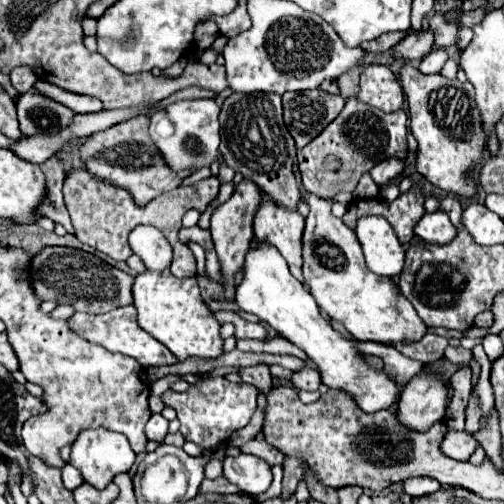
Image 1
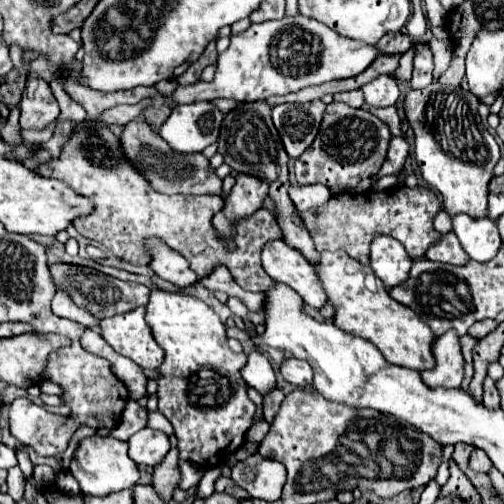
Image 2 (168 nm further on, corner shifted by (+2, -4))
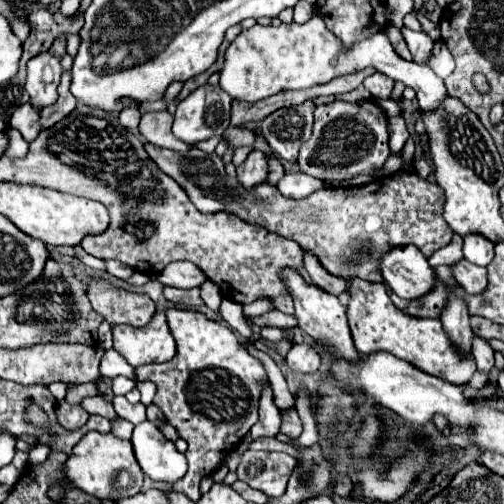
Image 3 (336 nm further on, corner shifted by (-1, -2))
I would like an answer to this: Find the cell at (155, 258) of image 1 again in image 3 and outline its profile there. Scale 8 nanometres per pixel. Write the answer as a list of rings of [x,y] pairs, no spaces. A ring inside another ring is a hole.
[[[177,261],[177,263],[171,263],[169,267],[165,267],[165,271],[161,271],[157,275],[157,279],[163,285],[171,285],[171,287],[179,287],[179,289],[193,289],[193,287],[199,287],[207,277],[195,263]]]

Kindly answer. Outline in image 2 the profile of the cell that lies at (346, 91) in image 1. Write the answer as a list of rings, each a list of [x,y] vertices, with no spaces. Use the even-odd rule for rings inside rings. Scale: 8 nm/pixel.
[[[356,89],[356,91],[348,91],[348,93],[336,93],[334,101],[344,101],[350,107],[362,107],[364,105],[364,95],[362,95],[360,89]]]

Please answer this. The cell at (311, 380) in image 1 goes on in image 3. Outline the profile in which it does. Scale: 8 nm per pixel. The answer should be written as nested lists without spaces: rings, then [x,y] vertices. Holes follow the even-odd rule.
[[[293,345],[291,353],[287,353],[287,365],[293,371],[301,373],[315,373],[317,367],[321,365],[321,357],[313,351],[311,345]]]

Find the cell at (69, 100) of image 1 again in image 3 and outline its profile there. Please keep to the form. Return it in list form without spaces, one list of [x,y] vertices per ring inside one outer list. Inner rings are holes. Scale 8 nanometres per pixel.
[[[127,107],[119,113],[119,121],[121,125],[125,125],[125,129],[135,129],[139,125],[141,119],[141,111],[137,107]]]

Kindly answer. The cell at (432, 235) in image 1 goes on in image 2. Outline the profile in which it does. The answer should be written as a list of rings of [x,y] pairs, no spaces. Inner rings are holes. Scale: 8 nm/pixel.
[[[452,231],[442,233],[436,245],[430,245],[430,249],[426,251],[426,257],[430,261],[440,261],[440,263],[450,263],[450,265],[464,265],[468,261],[466,251],[460,247],[460,241]]]

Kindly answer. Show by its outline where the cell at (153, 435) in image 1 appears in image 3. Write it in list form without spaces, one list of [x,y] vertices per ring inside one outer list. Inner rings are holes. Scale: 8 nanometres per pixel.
[[[145,419],[135,427],[131,443],[135,447],[135,457],[143,473],[153,481],[175,483],[185,477],[186,456],[179,453],[175,445],[167,441],[165,435],[151,421]]]

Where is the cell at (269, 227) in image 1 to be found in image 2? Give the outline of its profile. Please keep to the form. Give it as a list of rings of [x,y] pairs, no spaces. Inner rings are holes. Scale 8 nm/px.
[[[284,239],[268,241],[262,249],[262,267],[264,271],[280,283],[292,287],[306,305],[320,309],[326,303],[326,293],[322,291],[314,267],[298,253],[298,249],[290,249]]]

